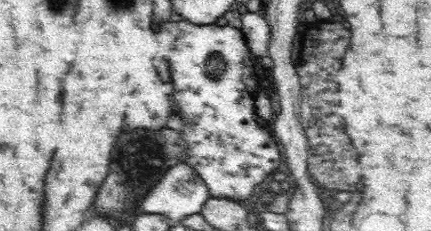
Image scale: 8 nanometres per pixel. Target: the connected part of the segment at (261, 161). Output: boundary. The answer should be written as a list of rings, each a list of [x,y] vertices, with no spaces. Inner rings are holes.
[[[168,21],[162,22],[158,28],[158,37],[162,37],[162,55],[168,59],[172,87],[178,89],[172,93],[172,101],[178,107],[178,117],[184,121],[184,129],[180,131],[184,139],[184,149],[179,147],[180,161],[189,165],[206,184],[210,196],[234,201],[248,199],[256,191],[254,185],[264,182],[268,173],[280,170],[283,165],[272,134],[260,129],[260,122],[256,121],[255,99],[261,90],[261,80],[260,75],[250,75],[254,60],[244,34],[229,25],[204,26]]]

